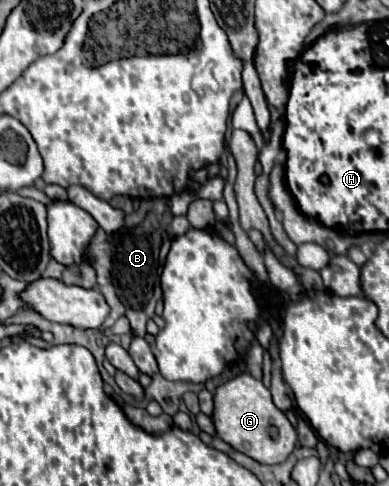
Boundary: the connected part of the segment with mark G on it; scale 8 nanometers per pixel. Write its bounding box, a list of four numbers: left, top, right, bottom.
[214,374,296,464]

